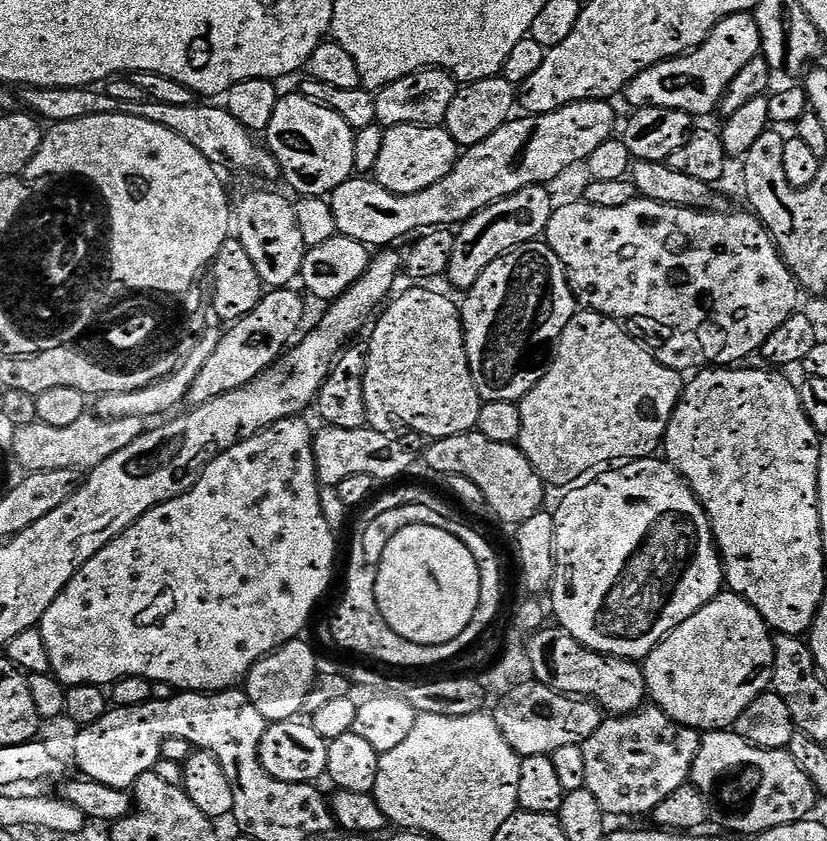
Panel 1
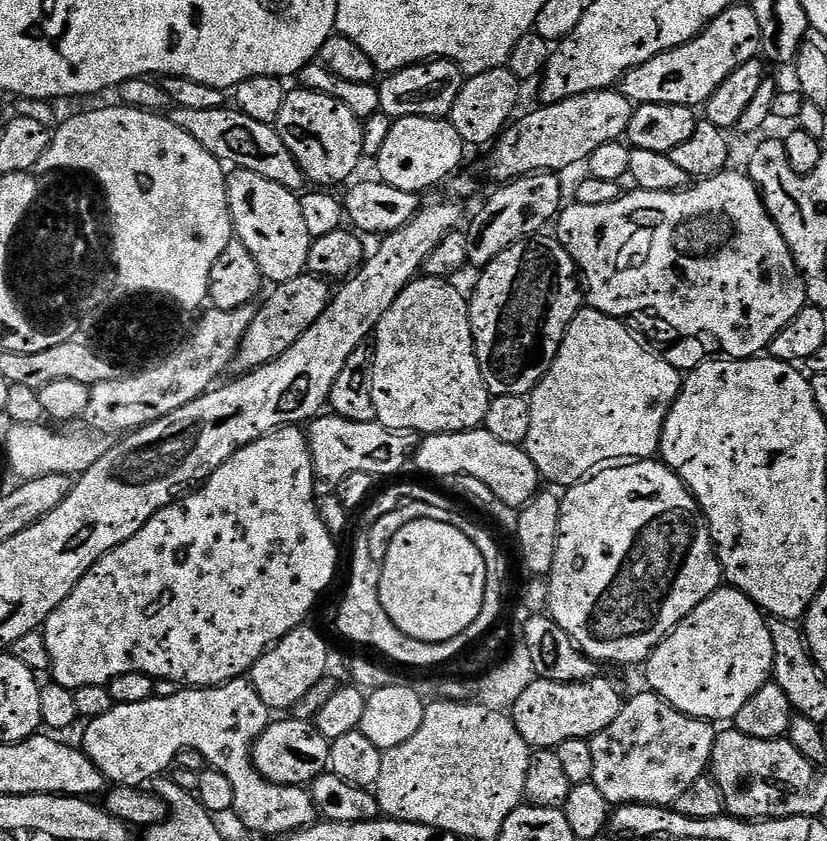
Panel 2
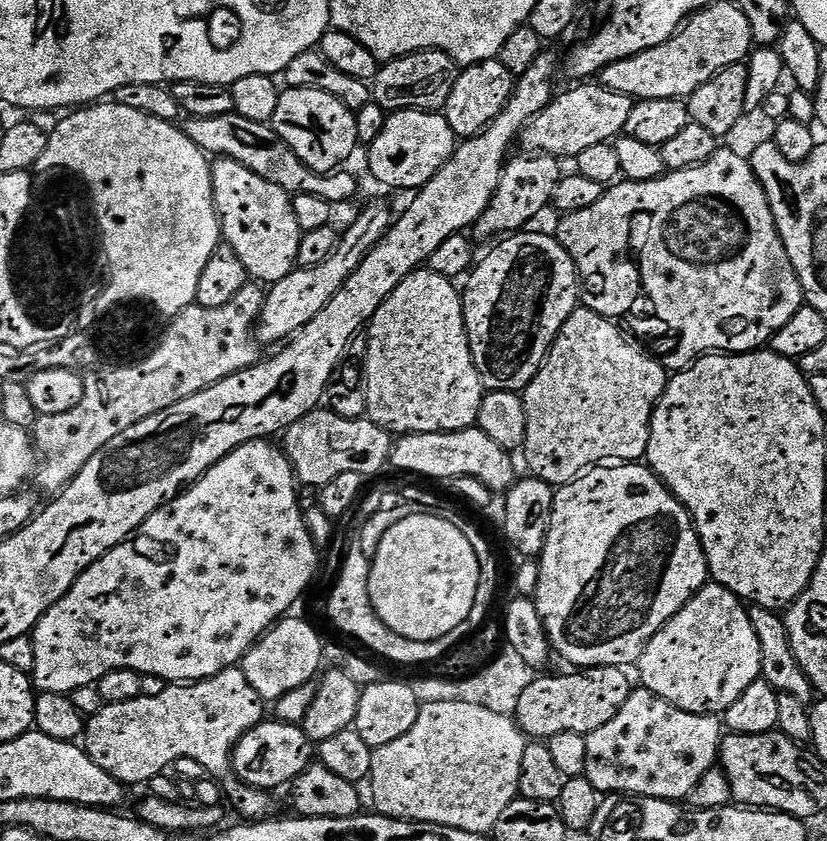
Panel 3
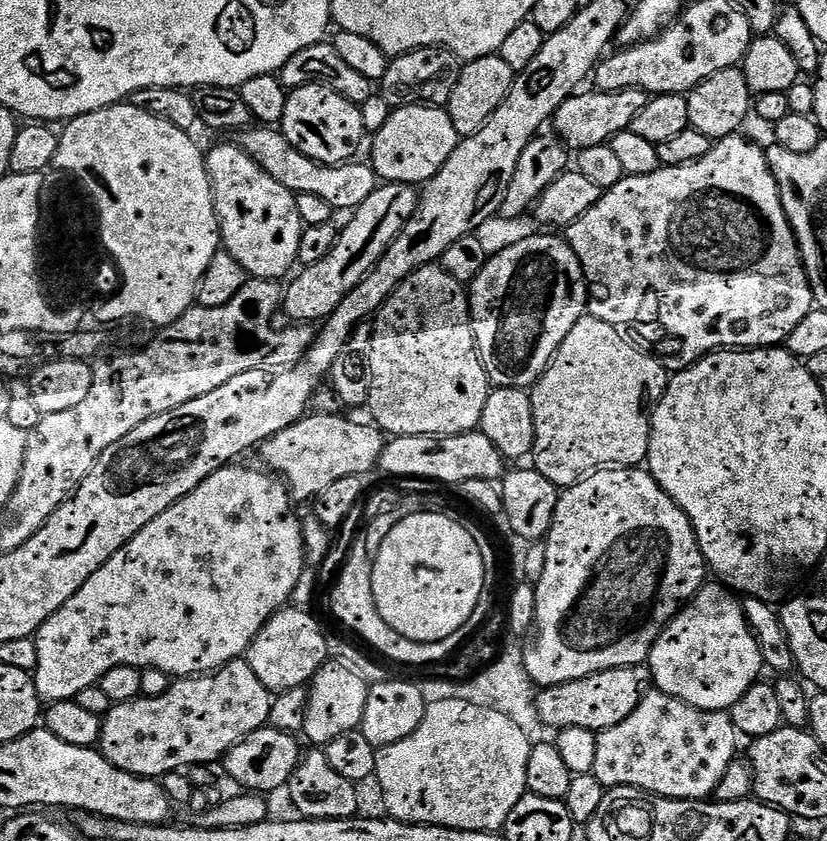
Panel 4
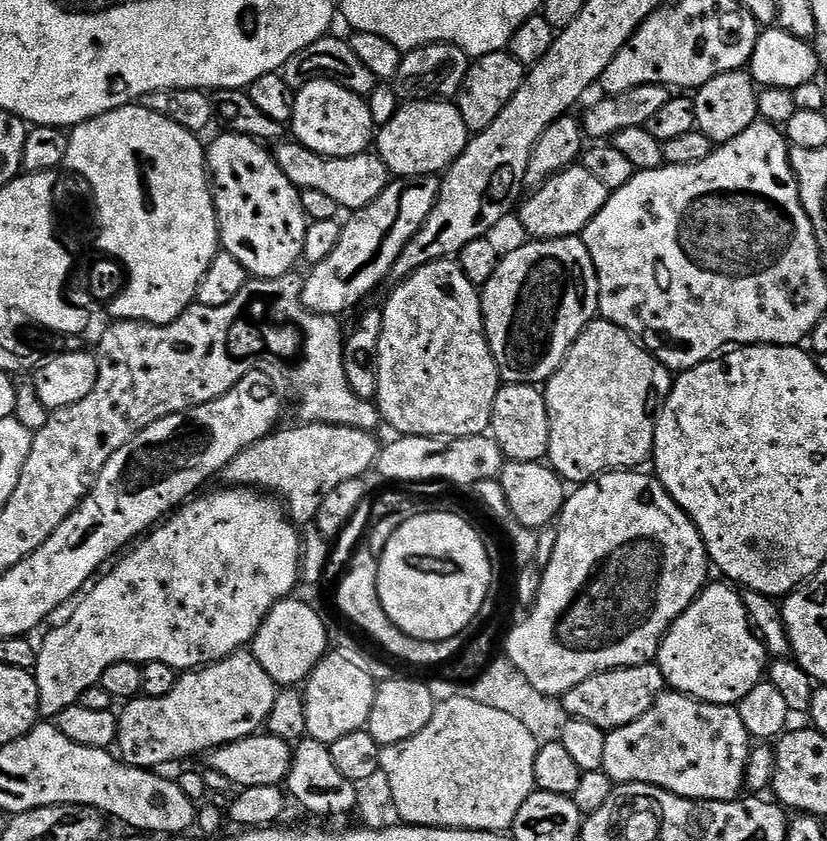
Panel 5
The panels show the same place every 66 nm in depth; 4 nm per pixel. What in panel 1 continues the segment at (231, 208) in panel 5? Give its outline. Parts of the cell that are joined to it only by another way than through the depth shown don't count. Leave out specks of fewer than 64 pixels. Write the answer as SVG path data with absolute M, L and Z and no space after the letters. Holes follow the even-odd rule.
M276 192L246 193L240 201L235 201L234 228L269 289L291 285L292 279L299 277L306 245L291 199L288 201Z

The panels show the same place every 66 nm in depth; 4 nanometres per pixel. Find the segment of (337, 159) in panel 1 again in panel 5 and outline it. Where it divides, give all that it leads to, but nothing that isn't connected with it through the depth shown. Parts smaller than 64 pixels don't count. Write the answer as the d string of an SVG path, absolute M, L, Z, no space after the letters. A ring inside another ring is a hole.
M315 80L298 89L292 102L290 132L302 147L334 159L362 155L374 144L374 125L367 99L329 80Z

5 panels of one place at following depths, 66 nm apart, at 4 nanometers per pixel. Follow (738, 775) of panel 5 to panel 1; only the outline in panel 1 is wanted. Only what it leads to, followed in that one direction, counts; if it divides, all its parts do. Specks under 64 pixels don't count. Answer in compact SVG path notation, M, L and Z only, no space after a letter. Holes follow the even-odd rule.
M641 706L628 715L601 719L598 730L582 741L586 758L584 787L598 798L598 806L609 817L651 813L665 797L689 783L700 737L697 729L679 724L675 716L667 716L655 706Z

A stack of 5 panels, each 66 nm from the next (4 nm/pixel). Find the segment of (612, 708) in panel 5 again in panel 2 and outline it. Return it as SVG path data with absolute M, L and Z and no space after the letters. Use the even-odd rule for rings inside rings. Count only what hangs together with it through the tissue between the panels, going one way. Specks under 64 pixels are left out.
M537 678L533 684L526 686L526 690L522 690L518 702L514 702L510 709L510 719L517 734L536 750L555 750L559 744L567 740L588 740L597 736L599 732L606 730L606 726L610 726L610 722L614 722L614 718L618 718L626 703L625 697L620 697L619 690L610 681L600 679L563 684L562 681Z

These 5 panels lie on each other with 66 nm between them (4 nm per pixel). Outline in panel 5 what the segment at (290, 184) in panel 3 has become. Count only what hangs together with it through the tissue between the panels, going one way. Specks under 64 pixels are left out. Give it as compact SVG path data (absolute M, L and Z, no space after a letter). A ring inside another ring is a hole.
M284 140L275 145L272 153L276 165L286 174L292 185L301 191L319 190L333 199L339 209L346 209L346 212L365 208L390 182L388 168L374 152L352 155L349 159L334 159L320 156L295 140Z

